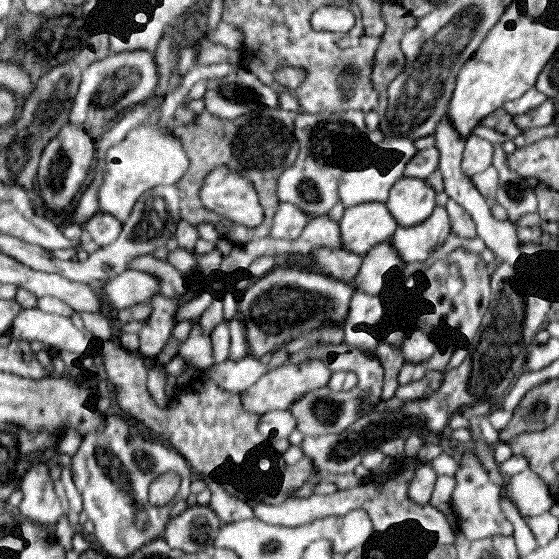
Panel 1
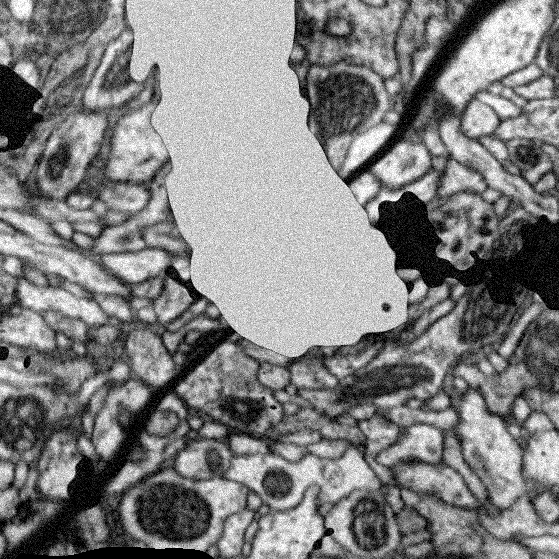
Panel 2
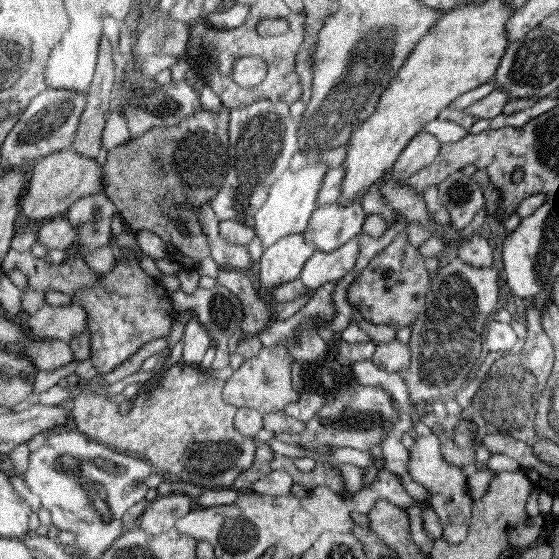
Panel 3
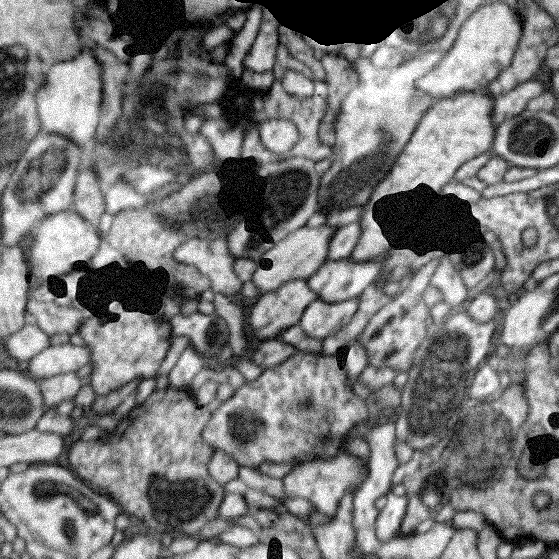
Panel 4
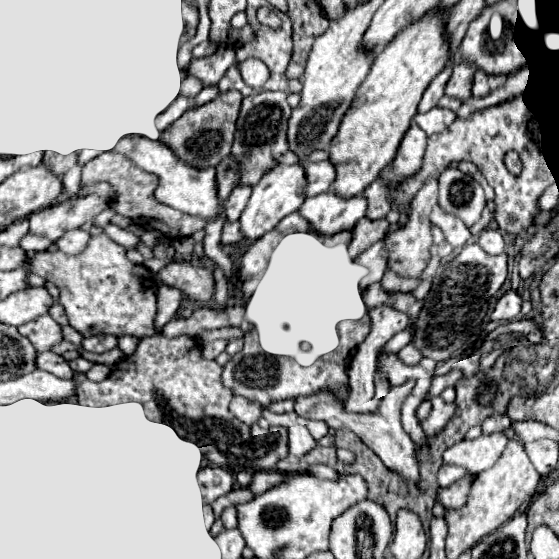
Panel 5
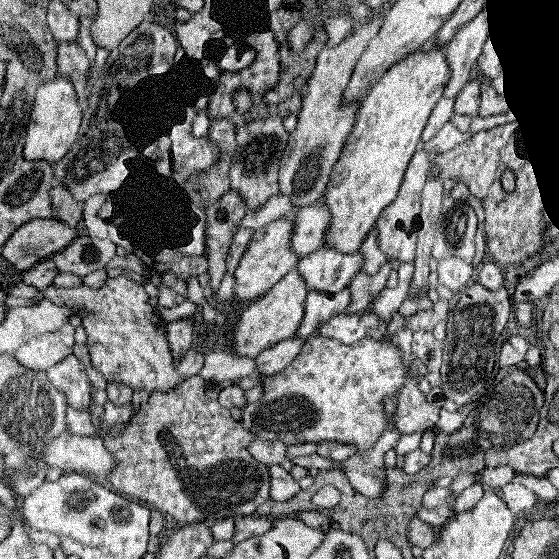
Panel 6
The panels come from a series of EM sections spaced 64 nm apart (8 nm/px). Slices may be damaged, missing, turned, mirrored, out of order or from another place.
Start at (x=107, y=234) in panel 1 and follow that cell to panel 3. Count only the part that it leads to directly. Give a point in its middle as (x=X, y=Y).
(x=58, y=234)

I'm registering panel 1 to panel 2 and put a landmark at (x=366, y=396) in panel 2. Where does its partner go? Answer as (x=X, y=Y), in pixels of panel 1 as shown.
(x=376, y=440)

